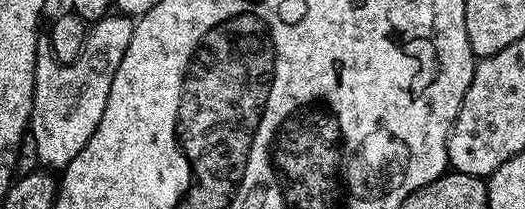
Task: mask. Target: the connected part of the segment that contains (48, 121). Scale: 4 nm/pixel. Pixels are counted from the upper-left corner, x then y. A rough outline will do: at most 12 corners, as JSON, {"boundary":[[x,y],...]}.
{"boundary":[[93,24],[59,64],[37,43],[28,133],[64,171],[103,120],[133,26]]}

